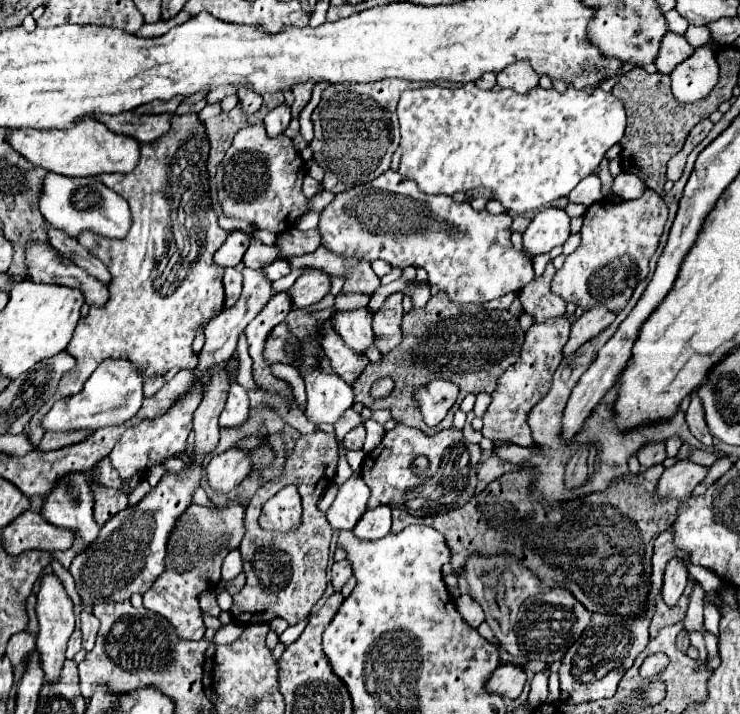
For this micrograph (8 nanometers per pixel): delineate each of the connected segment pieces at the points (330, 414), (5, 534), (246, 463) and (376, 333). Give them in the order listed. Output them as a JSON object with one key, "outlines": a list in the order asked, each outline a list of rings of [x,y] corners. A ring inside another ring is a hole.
{"outlines":[[[[301,367],[307,391],[307,417],[311,423],[335,423],[349,407],[353,407],[353,391],[339,375],[327,373],[321,367]]],[[[25,511],[17,519],[13,519],[13,523],[3,527],[1,539],[3,549],[9,555],[21,555],[23,551],[31,549],[43,549],[43,551],[71,549],[75,533],[47,523],[39,513]]],[[[227,449],[221,455],[215,455],[207,467],[207,481],[211,489],[229,493],[237,487],[251,471],[251,453],[241,449]]],[[[401,293],[389,295],[383,307],[373,313],[373,337],[375,337],[375,347],[381,353],[387,353],[395,345],[399,345],[401,317],[403,317],[401,299],[403,299]]]]}

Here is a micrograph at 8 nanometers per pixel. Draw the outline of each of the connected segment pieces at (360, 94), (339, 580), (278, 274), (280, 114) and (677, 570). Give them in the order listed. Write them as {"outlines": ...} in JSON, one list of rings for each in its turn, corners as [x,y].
{"outlines":[[[[379,79],[375,83],[331,83],[323,95],[319,105],[315,107],[311,121],[315,129],[315,137],[309,143],[313,149],[315,161],[321,165],[325,171],[325,177],[321,181],[325,191],[331,193],[343,193],[349,191],[351,187],[369,183],[371,179],[383,175],[383,171],[389,169],[391,165],[391,155],[399,147],[399,123],[397,123],[397,101],[401,91],[411,89],[411,81],[399,81],[399,79]]],[[[347,559],[343,561],[337,561],[333,563],[333,573],[331,573],[331,579],[333,579],[333,587],[335,591],[341,591],[341,587],[345,585],[345,581],[351,577],[351,563]]],[[[277,259],[277,261],[271,263],[265,271],[267,271],[267,277],[269,277],[271,281],[277,281],[277,279],[289,275],[289,273],[291,273],[291,267],[289,267],[289,263],[285,263],[283,259]]],[[[285,103],[271,109],[263,119],[267,135],[271,135],[271,137],[281,135],[281,131],[285,131],[285,127],[289,125],[289,121],[291,121],[291,111],[289,111],[289,107]]],[[[675,557],[667,563],[665,577],[663,577],[663,589],[661,589],[663,601],[667,605],[675,605],[677,599],[683,595],[683,589],[687,585],[687,577],[689,577],[687,567],[679,557]]]]}

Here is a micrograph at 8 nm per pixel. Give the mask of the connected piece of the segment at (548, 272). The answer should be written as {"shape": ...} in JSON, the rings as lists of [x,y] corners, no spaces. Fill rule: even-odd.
{"shape":[[[549,263],[541,277],[533,279],[529,285],[525,285],[519,293],[519,301],[523,305],[523,311],[533,317],[535,323],[543,323],[551,317],[565,315],[565,301],[551,293],[549,283],[555,275],[553,263]]]}

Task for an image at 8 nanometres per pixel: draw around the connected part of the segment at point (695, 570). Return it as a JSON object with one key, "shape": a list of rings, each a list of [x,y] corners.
{"shape":[[[688,565],[689,573],[701,583],[701,587],[709,593],[709,591],[715,591],[715,595],[719,595],[719,587],[723,585],[723,581],[709,569],[703,569],[703,567],[697,567],[697,565]]]}

